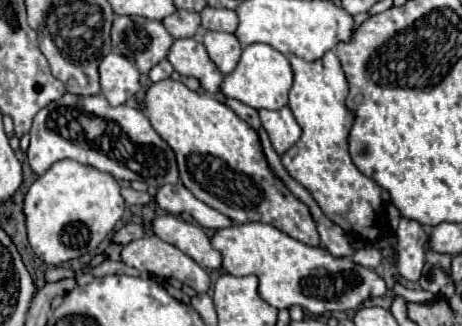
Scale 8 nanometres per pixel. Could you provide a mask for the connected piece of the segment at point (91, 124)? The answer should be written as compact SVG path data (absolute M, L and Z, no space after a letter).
M65 94L61 102L51 102L33 120L27 160L35 174L43 174L57 160L71 158L111 174L115 180L141 180L151 188L179 182L175 154L169 144L153 130L143 110L125 104L111 106L105 96Z

